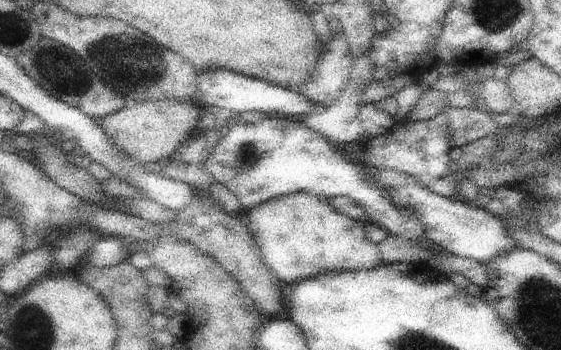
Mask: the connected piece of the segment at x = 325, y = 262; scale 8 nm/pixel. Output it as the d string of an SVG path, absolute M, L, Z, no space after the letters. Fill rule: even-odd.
M293 193L293 195L269 200L249 209L243 220L253 235L253 241L261 253L261 259L281 281L289 285L295 285L307 277L329 270L359 271L359 269L377 269L383 264L379 246L369 239L367 221L355 220L345 213L339 213L325 197L317 197L309 193Z

